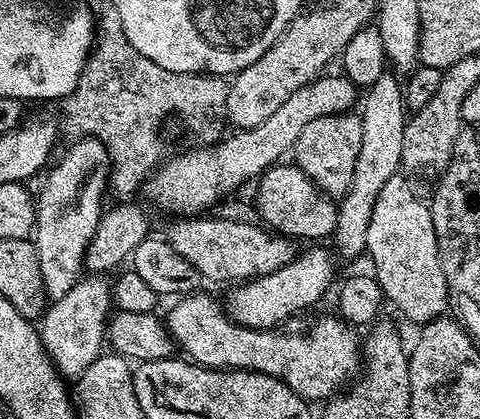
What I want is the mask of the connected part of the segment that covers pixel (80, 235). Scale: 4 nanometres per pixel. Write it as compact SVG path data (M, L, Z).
M81 137L70 144L67 154L46 170L47 178L43 181L43 190L37 193L35 207L33 240L48 302L69 295L84 276L83 260L93 239L93 231L97 231L97 223L105 212L103 192L108 192L111 175L111 157L96 137Z

